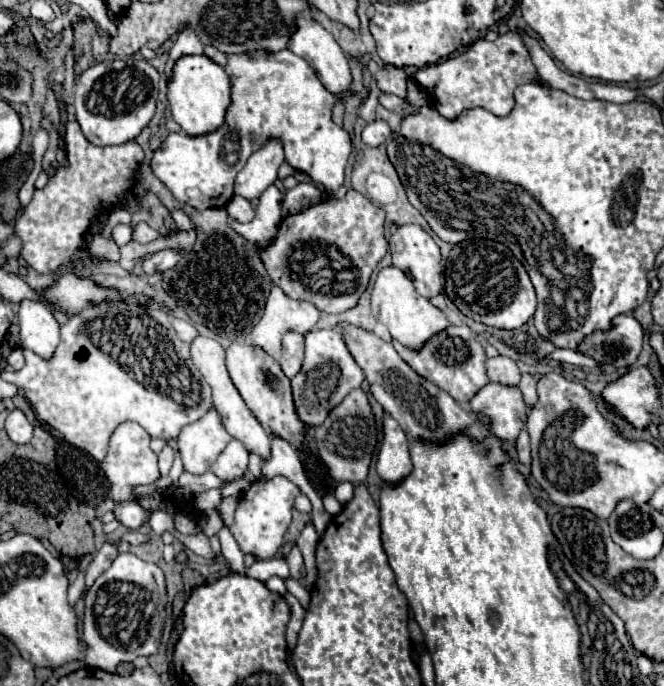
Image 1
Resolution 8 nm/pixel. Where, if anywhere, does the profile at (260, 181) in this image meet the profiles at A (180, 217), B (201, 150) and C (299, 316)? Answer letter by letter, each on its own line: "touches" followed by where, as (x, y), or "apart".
A: apart
B: touches (253, 153)
C: apart

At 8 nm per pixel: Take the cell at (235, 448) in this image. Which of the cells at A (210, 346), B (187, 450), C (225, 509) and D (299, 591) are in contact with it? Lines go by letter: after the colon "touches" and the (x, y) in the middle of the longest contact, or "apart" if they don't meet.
A: touches (242, 443)
B: touches (220, 454)
C: apart
D: apart

